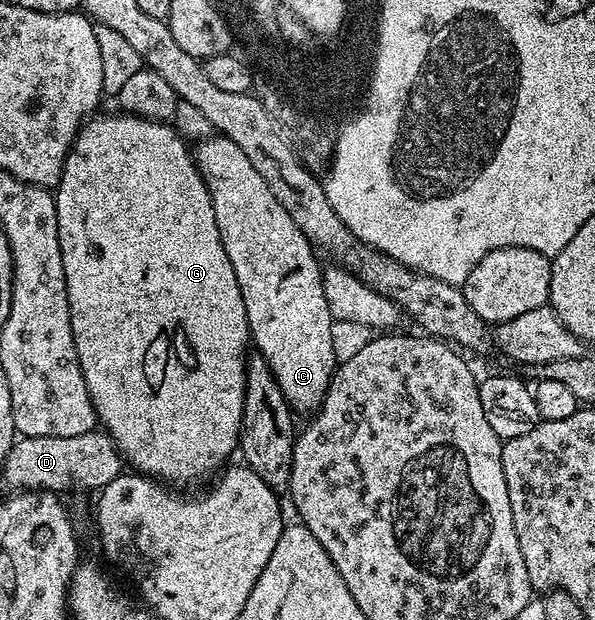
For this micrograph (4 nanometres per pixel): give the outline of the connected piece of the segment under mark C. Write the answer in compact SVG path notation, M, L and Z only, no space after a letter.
M210 135L196 142L195 160L197 170L205 181L205 190L211 195L211 207L215 207L215 223L219 223L225 254L227 259L231 259L235 279L239 279L252 344L255 349L257 345L256 352L267 359L271 375L275 375L275 383L279 383L279 391L283 391L290 409L298 414L312 414L320 409L333 371L339 364L337 349L333 346L335 322L327 307L323 265L317 262L315 246L303 235L303 231L299 231L299 227L295 227L295 219L283 211L279 199L271 195L271 187L267 187L263 175L255 171L247 155L243 155L231 139Z

